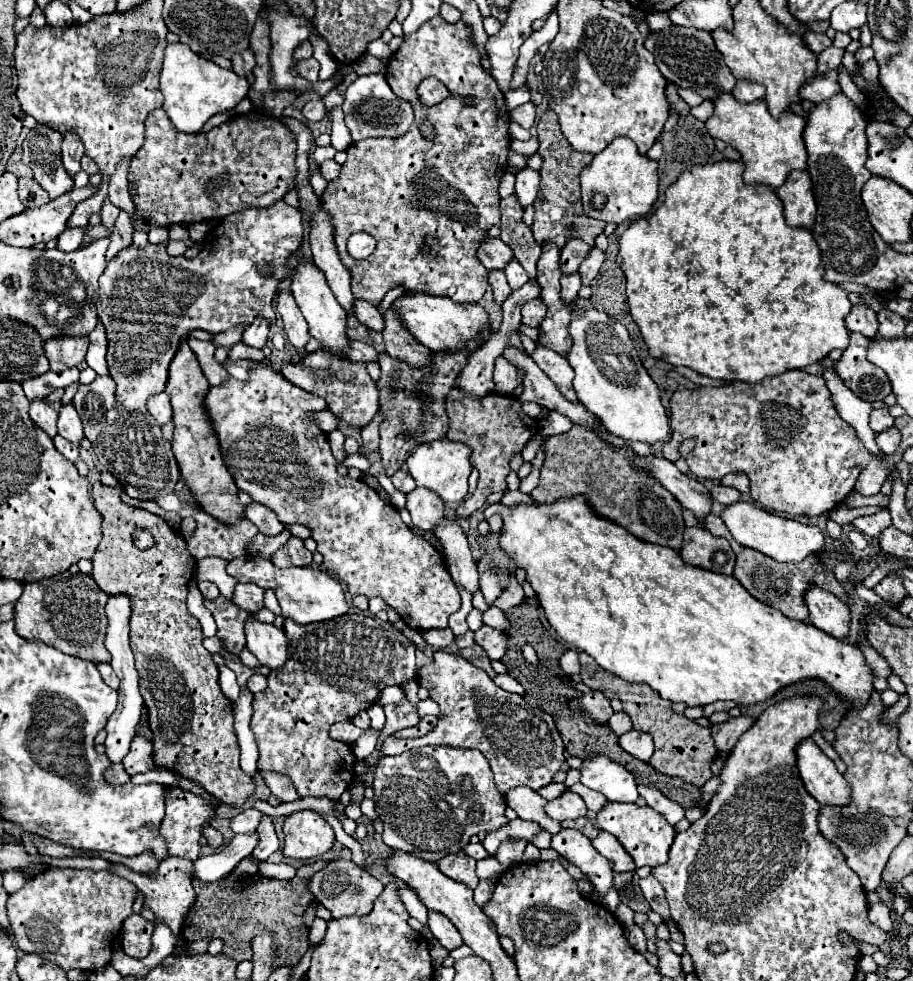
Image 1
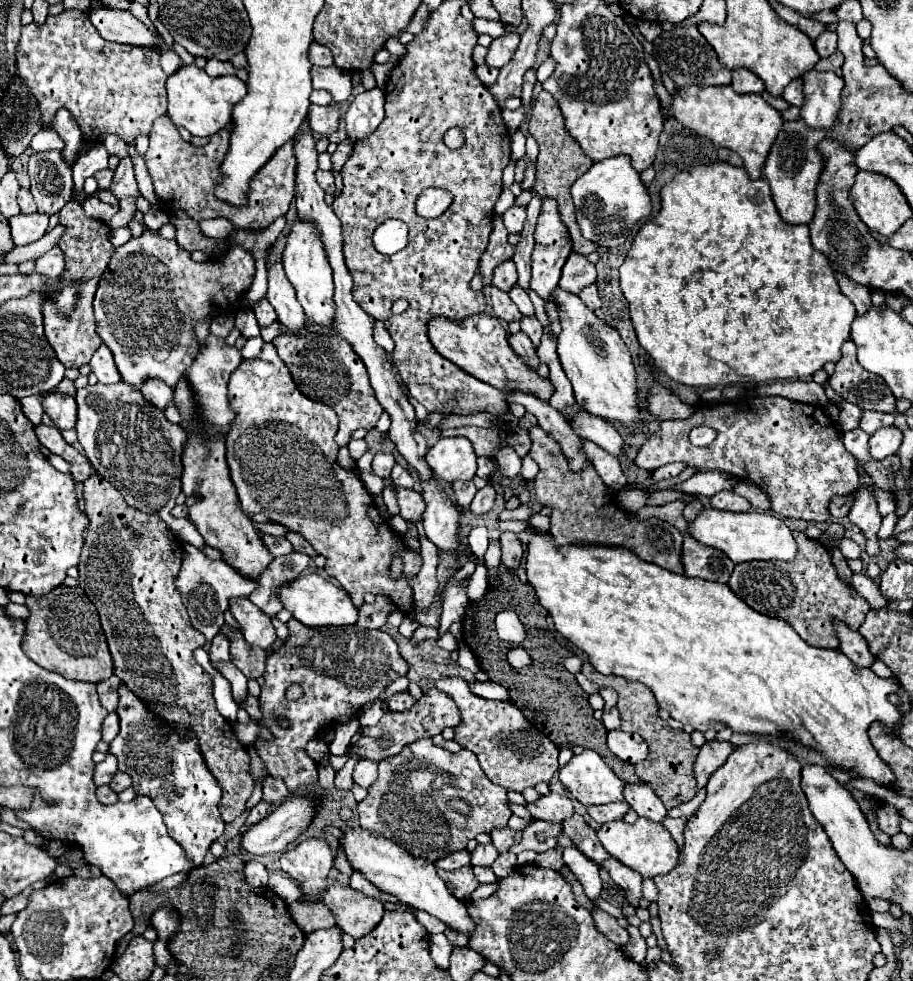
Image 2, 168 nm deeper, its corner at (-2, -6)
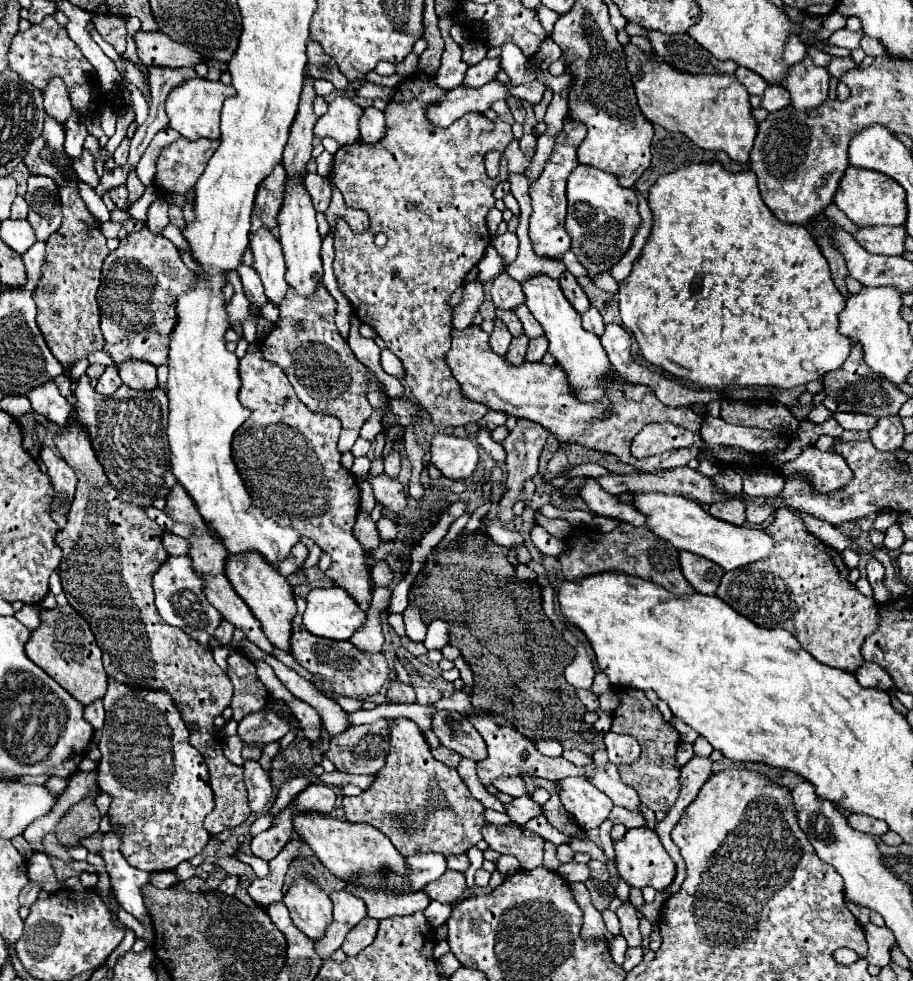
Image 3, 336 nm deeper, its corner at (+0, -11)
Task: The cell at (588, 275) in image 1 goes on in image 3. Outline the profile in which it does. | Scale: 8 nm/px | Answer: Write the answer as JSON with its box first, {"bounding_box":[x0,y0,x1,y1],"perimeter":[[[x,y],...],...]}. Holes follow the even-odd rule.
{"bounding_box":[582,307,604,337],"perimeter":[[[590,307],[590,309],[582,315],[582,327],[584,327],[586,331],[602,337],[602,333],[604,333],[604,321],[602,321],[600,313],[598,313],[594,307]]]}

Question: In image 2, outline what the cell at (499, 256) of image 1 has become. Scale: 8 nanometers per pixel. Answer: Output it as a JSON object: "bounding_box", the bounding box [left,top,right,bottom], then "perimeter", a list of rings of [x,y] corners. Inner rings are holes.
{"bounding_box":[492,260,518,292],"perimeter":[[[506,260],[506,262],[502,262],[502,264],[496,266],[494,278],[492,278],[492,286],[508,292],[516,284],[516,280],[518,280],[518,272],[516,272],[514,262],[512,260]]]}

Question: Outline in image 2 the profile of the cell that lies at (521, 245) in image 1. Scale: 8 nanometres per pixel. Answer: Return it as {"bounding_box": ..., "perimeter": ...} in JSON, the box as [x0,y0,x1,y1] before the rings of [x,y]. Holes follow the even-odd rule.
{"bounding_box":[480,216,516,284],"perimeter":[[[494,216],[494,230],[490,234],[490,244],[486,252],[480,258],[480,272],[484,276],[484,284],[490,284],[490,272],[504,260],[510,260],[514,256],[516,246],[508,242],[508,232],[504,226],[502,216]]]}

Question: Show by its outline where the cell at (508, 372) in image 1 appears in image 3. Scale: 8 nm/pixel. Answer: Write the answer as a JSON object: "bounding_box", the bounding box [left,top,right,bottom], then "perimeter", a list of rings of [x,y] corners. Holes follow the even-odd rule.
{"bounding_box":[580,479,644,527],"perimeter":[[[588,479],[586,485],[580,491],[580,497],[588,503],[590,511],[600,515],[600,517],[610,517],[622,523],[630,523],[632,527],[640,527],[644,525],[644,517],[640,517],[640,513],[636,513],[636,509],[632,509],[632,505],[618,501],[618,497],[604,493],[600,489],[600,485],[596,485],[596,479]]]}

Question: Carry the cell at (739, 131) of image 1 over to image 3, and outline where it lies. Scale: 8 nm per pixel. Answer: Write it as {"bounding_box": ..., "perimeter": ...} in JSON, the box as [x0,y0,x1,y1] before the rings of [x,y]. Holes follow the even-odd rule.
{"bounding_box":[624,43,756,163],"perimeter":[[[632,43],[624,47],[624,55],[628,71],[632,73],[638,105],[650,123],[662,125],[668,131],[684,133],[700,149],[726,151],[730,159],[738,163],[748,161],[748,153],[756,137],[756,121],[750,115],[752,107],[748,103],[748,91],[734,75],[684,73],[654,53],[648,57]]]}

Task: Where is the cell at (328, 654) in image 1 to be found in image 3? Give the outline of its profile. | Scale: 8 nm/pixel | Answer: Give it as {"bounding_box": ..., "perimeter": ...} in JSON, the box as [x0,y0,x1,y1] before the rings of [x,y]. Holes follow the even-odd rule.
{"bounding_box":[292,615,392,697],"perimeter":[[[296,615],[292,621],[292,655],[294,659],[308,671],[312,671],[320,681],[316,681],[316,689],[332,689],[346,697],[364,697],[374,695],[386,685],[392,677],[392,671],[388,669],[388,663],[382,653],[362,653],[358,651],[350,641],[328,641],[322,637],[316,637],[308,633],[302,625],[302,615]]]}

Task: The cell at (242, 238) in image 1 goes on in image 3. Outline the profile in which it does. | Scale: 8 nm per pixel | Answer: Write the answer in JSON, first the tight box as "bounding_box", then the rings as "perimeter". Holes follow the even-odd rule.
{"bounding_box":[98,229,196,365],"perimeter":[[[142,229],[136,233],[128,233],[124,239],[120,239],[120,245],[116,251],[112,251],[104,259],[102,267],[102,279],[98,289],[98,305],[102,315],[102,333],[106,339],[104,349],[112,355],[114,363],[120,365],[126,359],[140,359],[148,361],[152,365],[162,365],[168,361],[168,333],[172,333],[172,325],[176,325],[176,297],[188,289],[188,285],[196,279],[196,273],[190,271],[180,255],[178,249],[164,237],[154,235],[150,229]]]}

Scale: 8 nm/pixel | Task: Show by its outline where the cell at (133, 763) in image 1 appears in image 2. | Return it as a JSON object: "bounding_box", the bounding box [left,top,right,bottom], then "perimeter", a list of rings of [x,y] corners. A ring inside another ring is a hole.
{"bounding_box":[110,772,132,792],"perimeter":[[[118,772],[116,778],[110,782],[110,786],[114,788],[114,792],[122,792],[124,788],[128,788],[132,784],[132,776],[126,772]]]}

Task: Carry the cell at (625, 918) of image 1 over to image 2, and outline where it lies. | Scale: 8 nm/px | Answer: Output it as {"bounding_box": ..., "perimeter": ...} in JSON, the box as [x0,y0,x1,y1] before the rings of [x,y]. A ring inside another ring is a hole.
{"bounding_box":[624,926,648,964],"perimeter":[[[626,926],[626,930],[630,932],[630,944],[628,946],[624,946],[624,952],[626,952],[626,956],[630,958],[630,960],[636,960],[638,964],[642,964],[644,962],[644,956],[646,956],[646,950],[648,950],[648,946],[646,946],[646,940],[640,936],[640,932],[638,932],[638,928],[634,928],[634,926]]]}

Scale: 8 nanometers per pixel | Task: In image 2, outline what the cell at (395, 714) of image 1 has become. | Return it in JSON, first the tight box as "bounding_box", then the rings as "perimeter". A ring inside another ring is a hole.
{"bounding_box":[386,692,416,712],"perimeter":[[[402,692],[402,694],[390,696],[390,698],[386,700],[386,704],[388,704],[388,710],[390,710],[390,712],[404,712],[404,710],[412,708],[416,702],[414,702],[414,698],[412,698],[408,692]]]}

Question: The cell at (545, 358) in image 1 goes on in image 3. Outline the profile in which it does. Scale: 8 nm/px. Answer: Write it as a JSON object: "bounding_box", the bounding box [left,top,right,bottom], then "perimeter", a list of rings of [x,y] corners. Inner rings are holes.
{"bounding_box":[488,319,512,355],"perimeter":[[[494,319],[494,331],[490,333],[490,341],[488,341],[492,351],[498,355],[504,355],[508,351],[510,341],[512,341],[512,335],[508,333],[506,325],[500,319]]]}

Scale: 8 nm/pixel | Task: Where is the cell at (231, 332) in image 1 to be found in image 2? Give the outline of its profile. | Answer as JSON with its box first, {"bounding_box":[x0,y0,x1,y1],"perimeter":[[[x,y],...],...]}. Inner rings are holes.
{"bounding_box":[236,310,260,338],"perimeter":[[[252,310],[238,312],[238,316],[236,316],[236,328],[240,330],[240,334],[244,338],[252,338],[252,336],[258,336],[260,334],[260,326],[258,326]]]}

